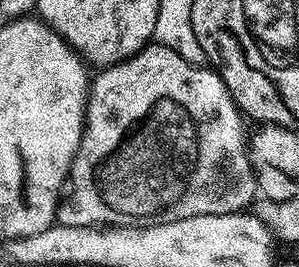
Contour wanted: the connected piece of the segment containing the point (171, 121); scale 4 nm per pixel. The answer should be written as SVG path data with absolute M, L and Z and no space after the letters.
M149 44L144 46L138 51L132 58L127 58L125 62L119 62L113 66L105 66L99 71L100 74L91 79L90 89L88 91L88 100L84 107L84 131L80 136L80 143L76 149L76 155L72 161L72 168L70 171L70 189L67 191L66 197L61 201L57 212L56 222L62 225L82 225L90 226L90 220L96 222L96 206L104 208L104 206L110 206L110 208L116 208L116 210L122 210L122 220L127 214L130 214L130 224L132 224L132 216L148 216L150 214L150 224L152 223L152 210L156 208L162 208L162 212L166 212L168 216L172 216L173 219L181 218L185 215L188 217L198 216L199 214L228 214L238 213L240 211L247 211L249 207L253 205L254 199L258 194L258 187L256 185L256 174L252 171L252 161L248 159L248 148L246 145L246 134L244 138L244 122L245 119L242 117L239 106L236 105L236 101L232 99L232 94L226 88L226 84L220 79L219 74L216 73L215 69L209 68L207 65L195 66L192 63L187 63L178 53L172 51L168 47L161 46L159 44Z

